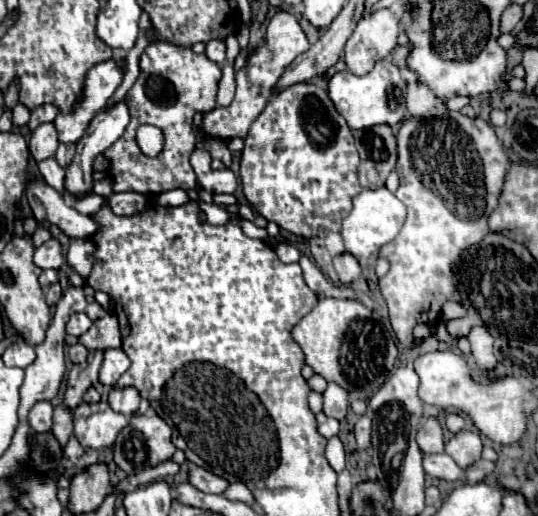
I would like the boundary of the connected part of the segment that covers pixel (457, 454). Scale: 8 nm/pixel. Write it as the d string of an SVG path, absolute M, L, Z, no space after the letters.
M460 431L446 443L446 453L458 463L458 467L466 469L480 461L482 453L482 441L478 433L472 431Z

